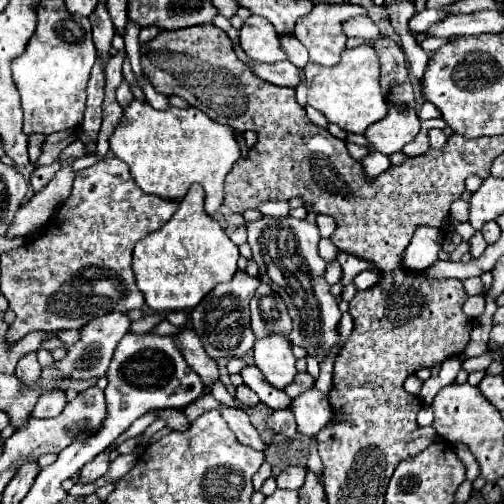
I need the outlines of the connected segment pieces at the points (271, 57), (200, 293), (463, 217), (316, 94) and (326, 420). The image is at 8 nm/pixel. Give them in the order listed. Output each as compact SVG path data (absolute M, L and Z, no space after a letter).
M251 14L241 28L241 48L245 54L259 62L287 60L285 52L279 48L277 32L263 16Z
M193 184L187 192L187 196L181 200L177 212L173 218L161 226L157 232L145 236L145 240L139 240L139 244L133 248L133 274L137 280L137 288L145 296L145 304L151 310L157 312L173 312L173 310L191 310L195 308L217 284L229 282L237 272L237 260L239 260L239 248L229 240L229 236L223 232L223 228L205 214L203 210L203 188L199 184Z
M455 200L451 204L451 216L457 218L459 222L467 222L469 220L469 202L465 200Z
M361 44L353 50L345 50L341 62L331 68L309 62L303 70L307 76L307 104L317 108L329 122L335 122L345 132L363 134L369 124L387 116L387 104L379 88L379 60L373 46Z
M317 388L297 396L291 402L291 410L297 418L297 428L305 436L317 436L335 418L335 410L327 404L327 396Z

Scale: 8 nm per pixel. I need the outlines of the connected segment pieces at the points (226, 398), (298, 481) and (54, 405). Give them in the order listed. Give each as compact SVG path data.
M215 382L215 384L211 384L209 386L209 392L217 398L217 400L221 400L221 404L229 404L229 406L239 406L239 402L235 400L235 398L231 398L229 394L227 394L227 390L225 390L225 386L223 386L223 382Z
M289 466L277 476L277 488L283 490L299 490L305 478L305 468L299 466Z
M51 390L51 392L43 392L33 408L33 416L35 418L53 418L59 416L63 412L67 404L67 396L61 390Z

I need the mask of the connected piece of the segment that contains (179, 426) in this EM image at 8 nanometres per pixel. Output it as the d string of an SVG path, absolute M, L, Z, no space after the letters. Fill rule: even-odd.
M165 408L165 410L157 410L157 418L165 420L167 428L177 430L177 432L185 432L191 422L187 420L187 416L183 414L183 410L175 410L175 408Z

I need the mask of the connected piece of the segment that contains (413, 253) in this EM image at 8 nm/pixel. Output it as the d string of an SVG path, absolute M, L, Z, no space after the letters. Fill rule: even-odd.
M420 226L415 230L411 244L407 246L403 260L405 266L411 270L429 268L437 262L437 254L442 248L444 233L439 229L429 226Z

